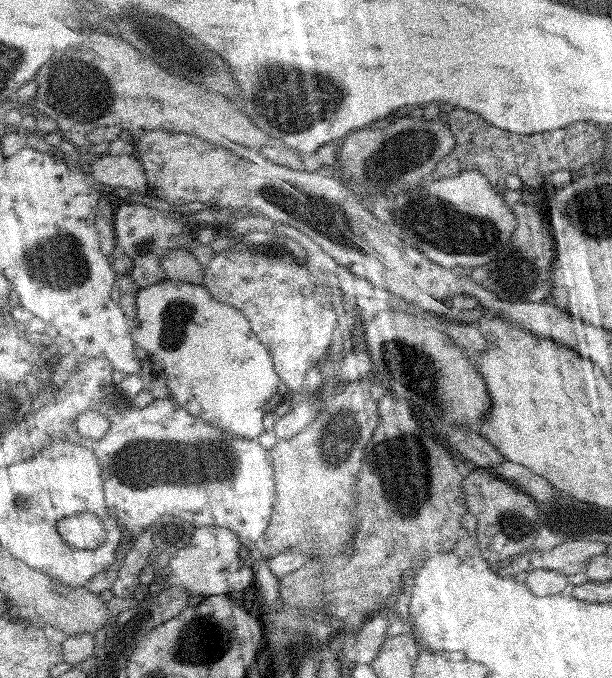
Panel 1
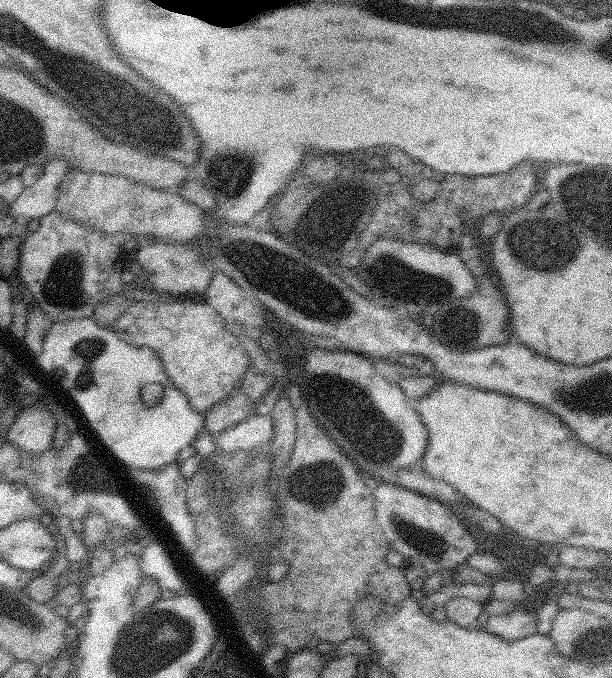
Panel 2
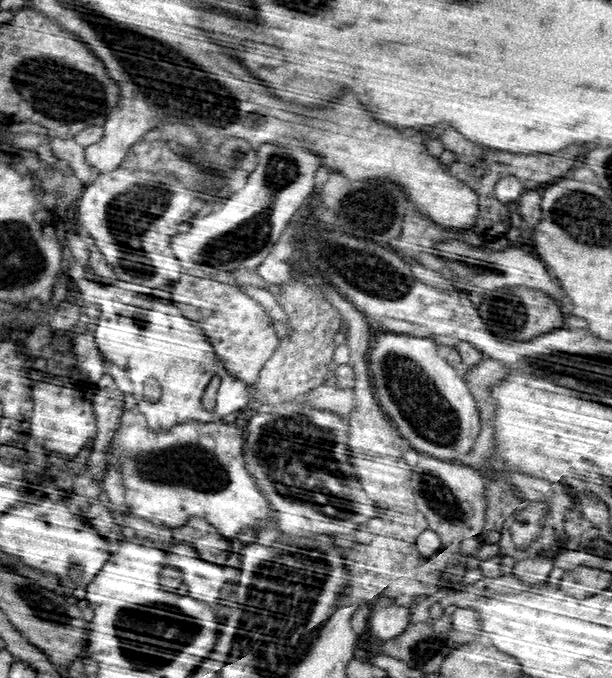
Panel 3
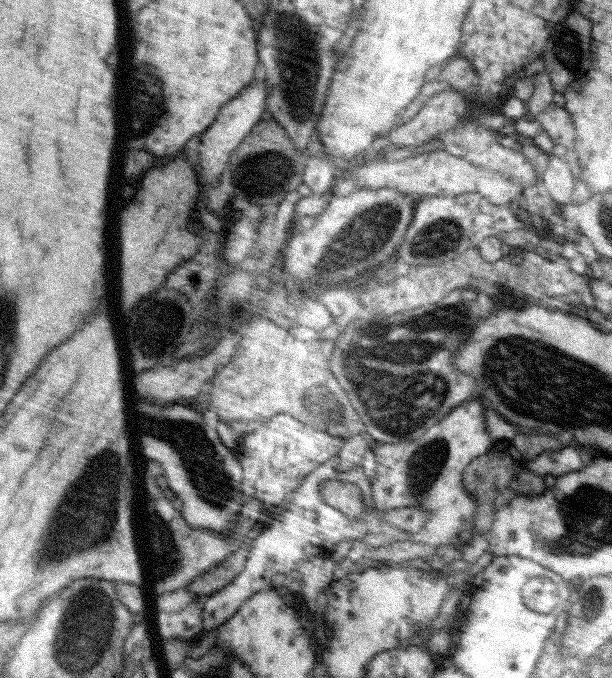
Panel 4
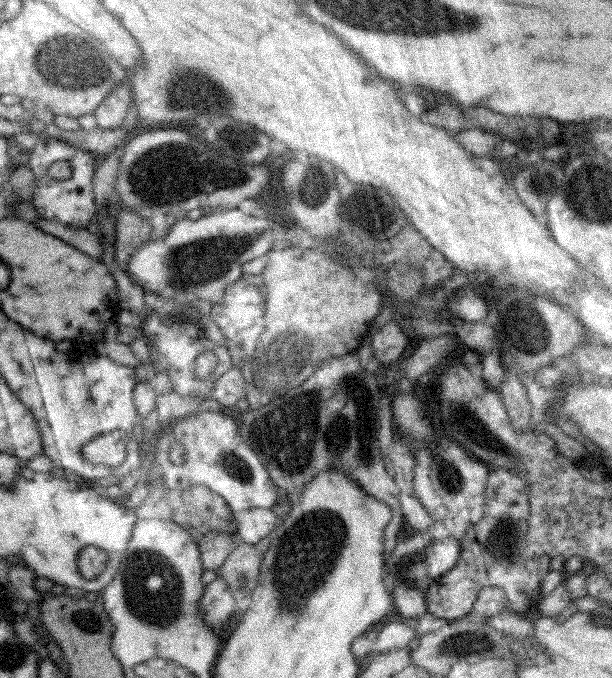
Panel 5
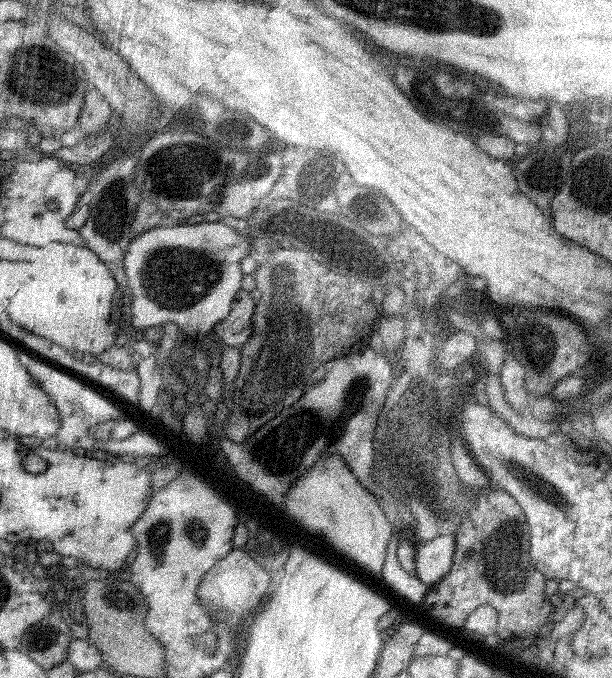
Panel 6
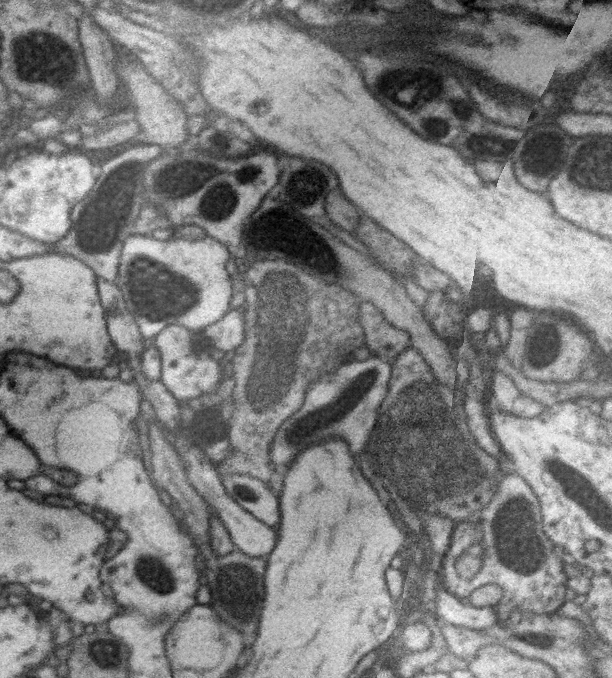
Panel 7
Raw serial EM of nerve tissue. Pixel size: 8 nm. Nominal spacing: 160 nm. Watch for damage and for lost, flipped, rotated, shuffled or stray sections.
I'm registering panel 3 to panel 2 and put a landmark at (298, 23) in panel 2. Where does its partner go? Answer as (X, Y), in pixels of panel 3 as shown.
(354, 0)

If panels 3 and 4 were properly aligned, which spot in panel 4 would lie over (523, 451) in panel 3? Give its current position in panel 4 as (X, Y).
(391, 151)

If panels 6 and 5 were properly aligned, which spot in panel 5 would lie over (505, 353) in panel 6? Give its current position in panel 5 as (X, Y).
(503, 350)

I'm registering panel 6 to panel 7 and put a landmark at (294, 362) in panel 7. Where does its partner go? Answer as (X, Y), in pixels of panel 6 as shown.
(298, 355)

